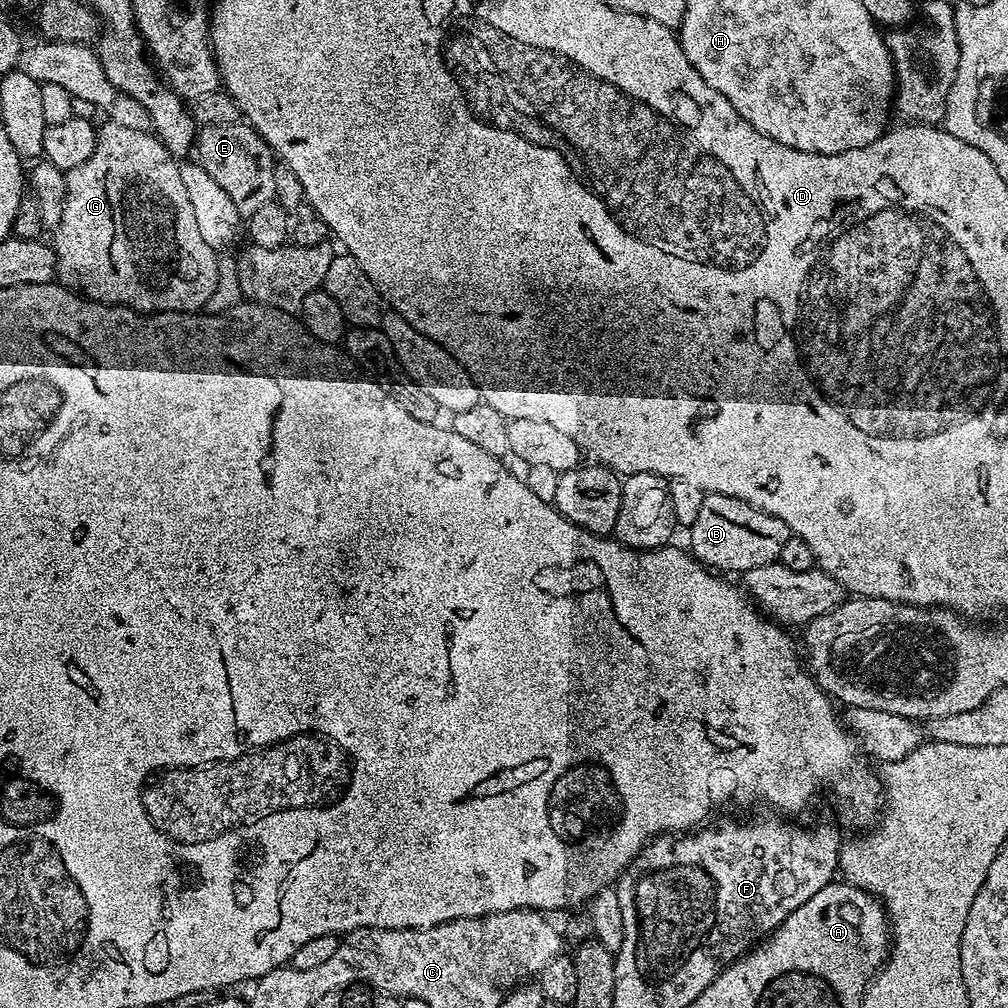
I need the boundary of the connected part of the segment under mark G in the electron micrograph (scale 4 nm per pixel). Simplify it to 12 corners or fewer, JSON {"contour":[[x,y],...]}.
{"contour":[[108,128],[66,173],[58,280],[196,314],[217,257],[186,246],[155,135]]}

